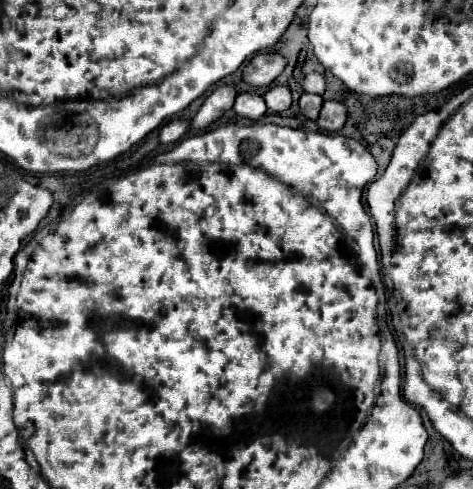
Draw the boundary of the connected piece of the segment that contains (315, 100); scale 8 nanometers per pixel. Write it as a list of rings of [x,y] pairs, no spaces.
[[[305,92],[299,100],[299,106],[301,106],[303,116],[307,116],[309,120],[317,120],[317,116],[321,112],[321,106],[323,106],[323,98],[317,96],[317,94],[307,94]]]

